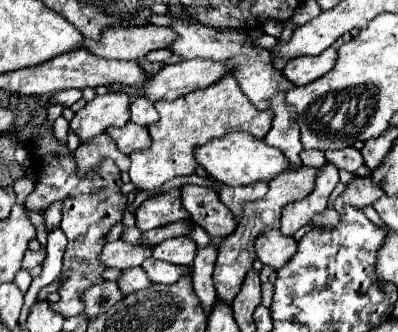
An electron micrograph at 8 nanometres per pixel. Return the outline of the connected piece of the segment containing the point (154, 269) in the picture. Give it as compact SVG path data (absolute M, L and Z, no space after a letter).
M147 258L141 266L151 282L161 282L161 284L175 284L183 274L191 272L189 266L175 266L175 264L159 262L155 258Z

